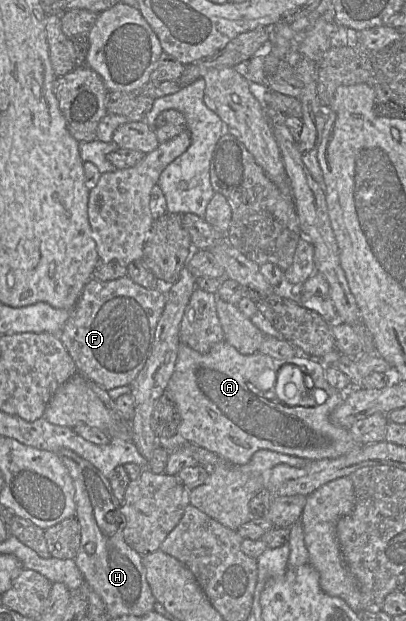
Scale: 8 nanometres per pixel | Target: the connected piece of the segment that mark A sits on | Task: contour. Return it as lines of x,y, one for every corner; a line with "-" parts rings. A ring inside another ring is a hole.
225,340
213,346
207,353
199,353
184,343
179,345
174,372
165,389
166,396
179,415
177,436
181,441
205,448
226,462
234,465
247,464
255,452
261,449
296,456
308,461
337,458
362,446
352,437
349,429
330,421
332,411
342,403
345,392
331,387
325,378
325,365
310,356
297,353
286,359
276,359
256,352
243,355
-
285,365
296,365
303,370
310,390
317,388
325,392
326,401
314,406
290,406
276,397
275,384
279,370

